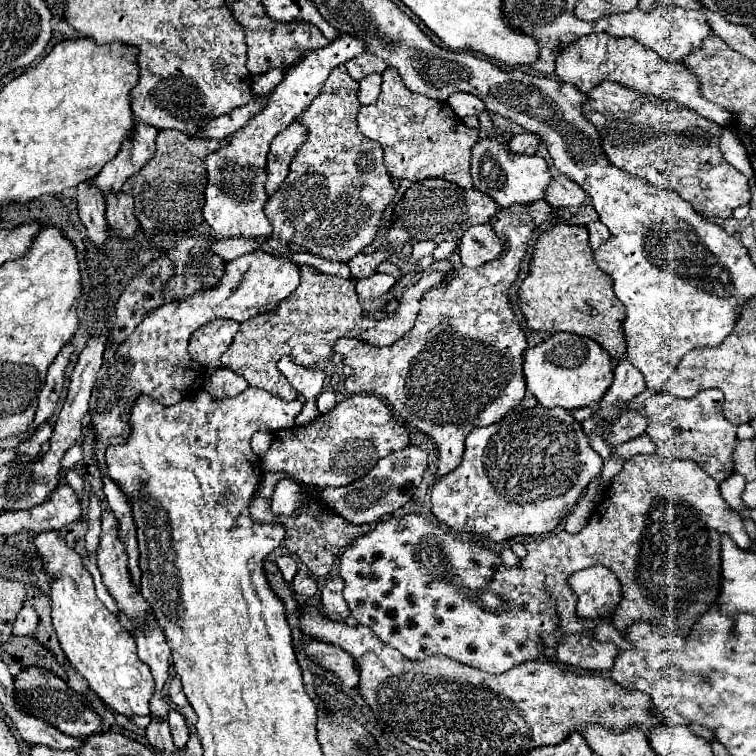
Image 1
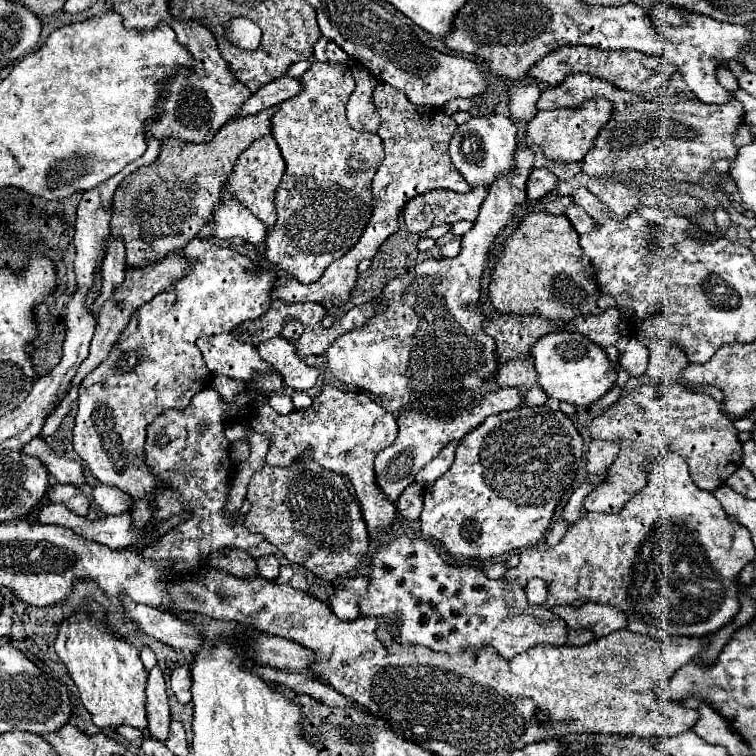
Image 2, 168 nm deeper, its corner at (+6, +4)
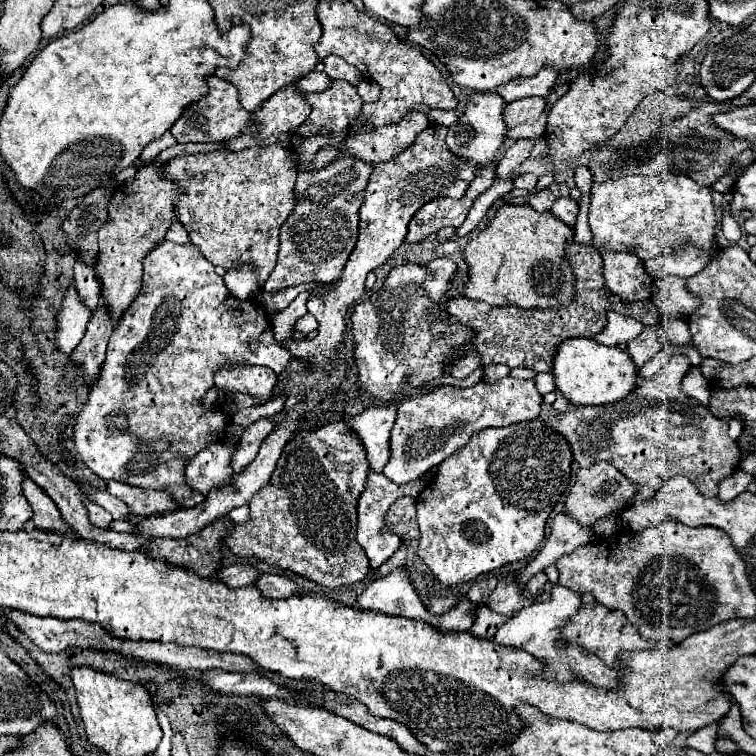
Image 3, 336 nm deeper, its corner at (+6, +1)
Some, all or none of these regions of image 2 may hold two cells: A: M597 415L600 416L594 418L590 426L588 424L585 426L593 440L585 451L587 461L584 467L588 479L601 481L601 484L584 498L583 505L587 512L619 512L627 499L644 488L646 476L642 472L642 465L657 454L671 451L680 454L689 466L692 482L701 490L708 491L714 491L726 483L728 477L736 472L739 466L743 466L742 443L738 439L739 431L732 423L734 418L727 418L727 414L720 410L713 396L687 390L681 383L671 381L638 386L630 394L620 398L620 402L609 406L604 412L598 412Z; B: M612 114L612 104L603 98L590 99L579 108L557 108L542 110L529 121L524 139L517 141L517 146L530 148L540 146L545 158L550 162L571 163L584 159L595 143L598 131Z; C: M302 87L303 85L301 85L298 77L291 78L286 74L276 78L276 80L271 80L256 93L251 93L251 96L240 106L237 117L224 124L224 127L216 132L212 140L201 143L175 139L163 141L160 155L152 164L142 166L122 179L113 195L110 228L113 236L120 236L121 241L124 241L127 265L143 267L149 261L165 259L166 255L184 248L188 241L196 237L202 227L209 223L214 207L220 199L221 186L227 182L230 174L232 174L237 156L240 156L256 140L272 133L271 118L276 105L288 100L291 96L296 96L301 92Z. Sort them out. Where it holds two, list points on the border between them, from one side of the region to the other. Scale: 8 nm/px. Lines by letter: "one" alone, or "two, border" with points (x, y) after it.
A: two, border (593, 439), (613, 439), (620, 443), (619, 450), (602, 481)
B: one
C: two, border (274, 107), (268, 107), (250, 115), (237, 117)

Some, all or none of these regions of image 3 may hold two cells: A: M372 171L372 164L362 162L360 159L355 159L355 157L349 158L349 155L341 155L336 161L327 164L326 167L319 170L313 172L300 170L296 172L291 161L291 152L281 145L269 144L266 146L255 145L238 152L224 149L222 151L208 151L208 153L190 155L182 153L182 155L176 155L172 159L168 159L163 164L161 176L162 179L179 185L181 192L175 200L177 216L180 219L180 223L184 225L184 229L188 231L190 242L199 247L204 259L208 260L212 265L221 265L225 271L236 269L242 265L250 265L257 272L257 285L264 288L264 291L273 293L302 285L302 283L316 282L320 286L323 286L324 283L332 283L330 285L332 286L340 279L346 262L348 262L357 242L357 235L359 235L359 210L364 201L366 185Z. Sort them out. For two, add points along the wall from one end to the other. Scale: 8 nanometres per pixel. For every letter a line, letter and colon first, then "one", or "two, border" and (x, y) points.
A: two, border (297, 172), (293, 189), (294, 208), (279, 228), (275, 264), (263, 283), (263, 287)

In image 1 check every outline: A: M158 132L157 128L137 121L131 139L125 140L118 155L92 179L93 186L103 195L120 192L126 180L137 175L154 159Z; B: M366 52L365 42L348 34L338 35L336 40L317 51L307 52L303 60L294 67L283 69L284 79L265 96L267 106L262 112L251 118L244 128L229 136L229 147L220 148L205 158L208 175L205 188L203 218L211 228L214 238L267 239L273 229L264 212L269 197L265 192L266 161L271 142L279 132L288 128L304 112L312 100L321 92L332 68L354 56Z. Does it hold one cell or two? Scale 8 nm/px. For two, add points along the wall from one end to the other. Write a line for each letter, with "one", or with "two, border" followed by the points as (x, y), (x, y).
A: one
B: one

